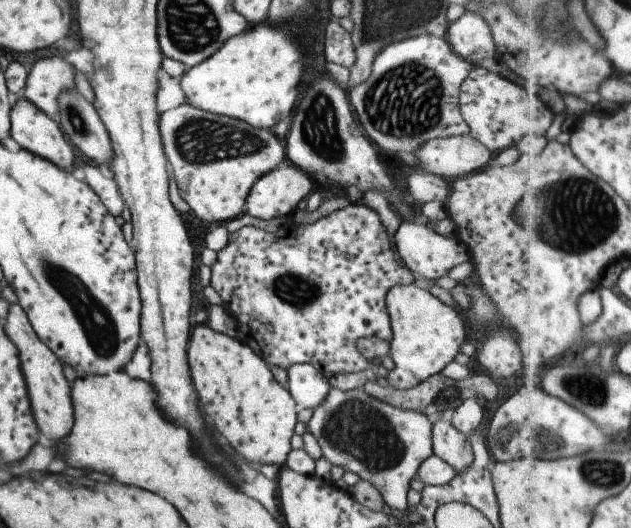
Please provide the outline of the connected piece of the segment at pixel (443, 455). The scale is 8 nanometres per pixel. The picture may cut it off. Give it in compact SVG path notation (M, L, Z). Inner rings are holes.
M443 420L432 426L432 454L444 463L449 463L454 476L459 475L474 459L467 436L455 430L449 421Z

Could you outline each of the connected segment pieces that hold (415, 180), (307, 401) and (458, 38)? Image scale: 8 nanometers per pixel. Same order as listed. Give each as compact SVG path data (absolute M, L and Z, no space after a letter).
M414 171L407 176L407 193L415 203L421 205L429 202L444 204L448 192L448 180L428 174L427 172Z
M293 363L285 370L286 389L299 408L317 406L330 387L328 378L307 363Z
M464 10L455 22L448 24L445 38L453 52L473 66L494 54L495 45L489 27L477 13Z

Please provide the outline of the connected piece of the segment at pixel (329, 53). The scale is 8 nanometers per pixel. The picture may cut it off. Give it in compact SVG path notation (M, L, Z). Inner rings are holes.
M329 22L323 32L323 45L320 47L322 61L337 64L343 68L351 68L355 62L355 52L349 33L345 32L337 22Z

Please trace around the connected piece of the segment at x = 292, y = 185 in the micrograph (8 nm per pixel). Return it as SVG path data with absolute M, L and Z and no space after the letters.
M288 159L275 166L273 170L257 178L245 198L245 211L261 220L285 217L296 210L297 202L311 194L312 186L309 176L301 173Z

